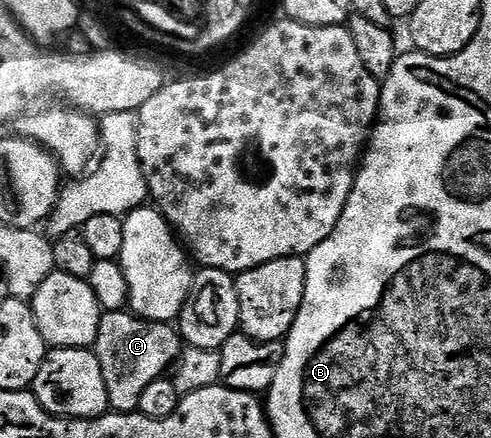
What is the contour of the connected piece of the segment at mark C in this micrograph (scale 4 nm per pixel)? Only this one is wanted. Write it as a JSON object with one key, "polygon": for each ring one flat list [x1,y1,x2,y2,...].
{"polygon":[[127,309,110,310,100,315,94,353,106,380,109,407,117,414,139,411,142,391,165,377,182,353,182,339,175,325,151,322]]}

